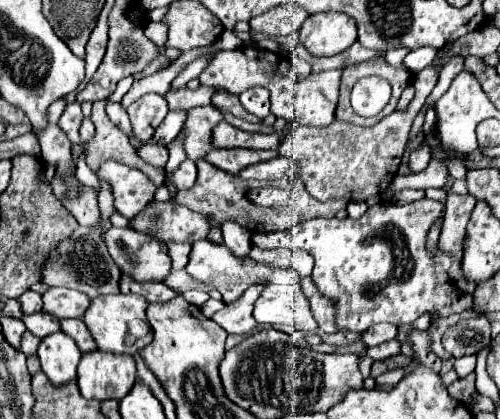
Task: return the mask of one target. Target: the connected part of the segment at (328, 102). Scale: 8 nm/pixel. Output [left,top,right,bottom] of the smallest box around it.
[199,46,341,126]

